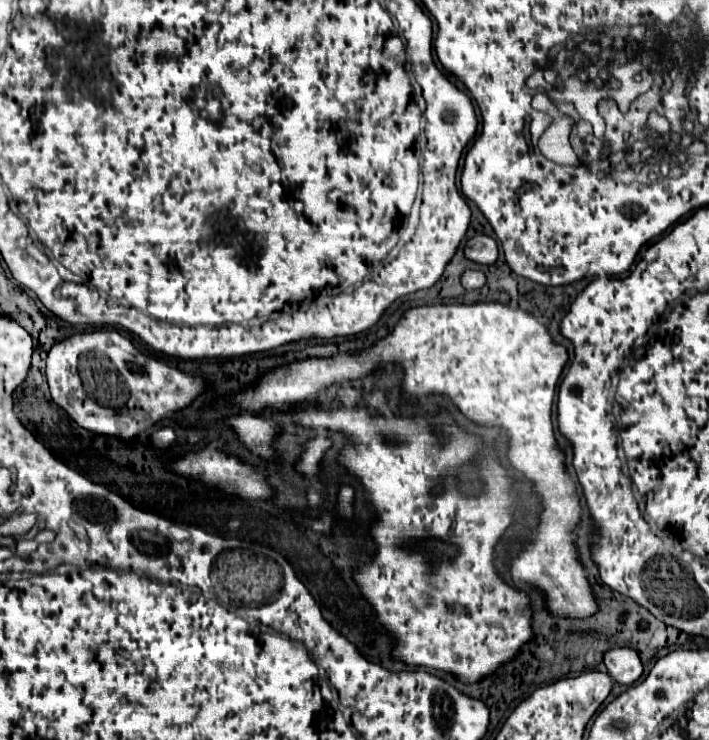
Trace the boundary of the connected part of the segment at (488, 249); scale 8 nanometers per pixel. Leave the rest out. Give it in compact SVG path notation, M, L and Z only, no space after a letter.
M478 234L478 236L474 236L474 238L468 240L468 244L464 248L464 254L466 254L468 260L472 260L476 264L490 266L498 258L498 244L496 244L494 238Z

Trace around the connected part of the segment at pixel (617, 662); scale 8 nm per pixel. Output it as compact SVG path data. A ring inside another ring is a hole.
M614 648L604 654L604 666L608 668L610 678L614 678L618 684L634 684L644 668L638 658L638 652L632 648Z

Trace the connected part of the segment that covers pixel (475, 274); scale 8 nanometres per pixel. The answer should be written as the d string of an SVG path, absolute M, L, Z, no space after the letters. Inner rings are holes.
M466 270L462 276L462 286L466 290L478 290L486 284L486 276L482 270Z

